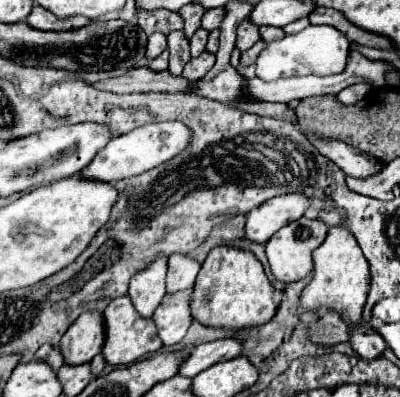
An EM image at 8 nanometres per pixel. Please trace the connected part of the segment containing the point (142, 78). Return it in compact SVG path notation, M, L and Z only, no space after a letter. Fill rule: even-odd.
M148 66L128 70L120 78L100 80L94 86L100 90L116 92L116 94L128 94L128 92L192 92L192 84L184 76L172 76L168 70L154 72Z

